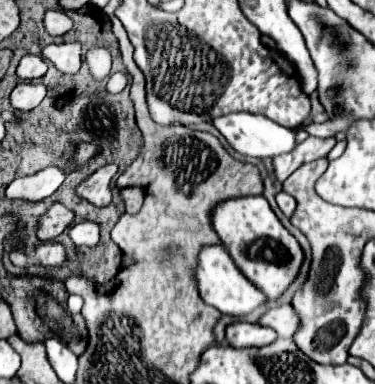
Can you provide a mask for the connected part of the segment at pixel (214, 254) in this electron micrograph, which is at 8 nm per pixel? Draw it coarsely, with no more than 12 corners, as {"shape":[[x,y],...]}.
{"shape":[[220,246],[200,250],[202,300],[228,316],[268,302]]}

